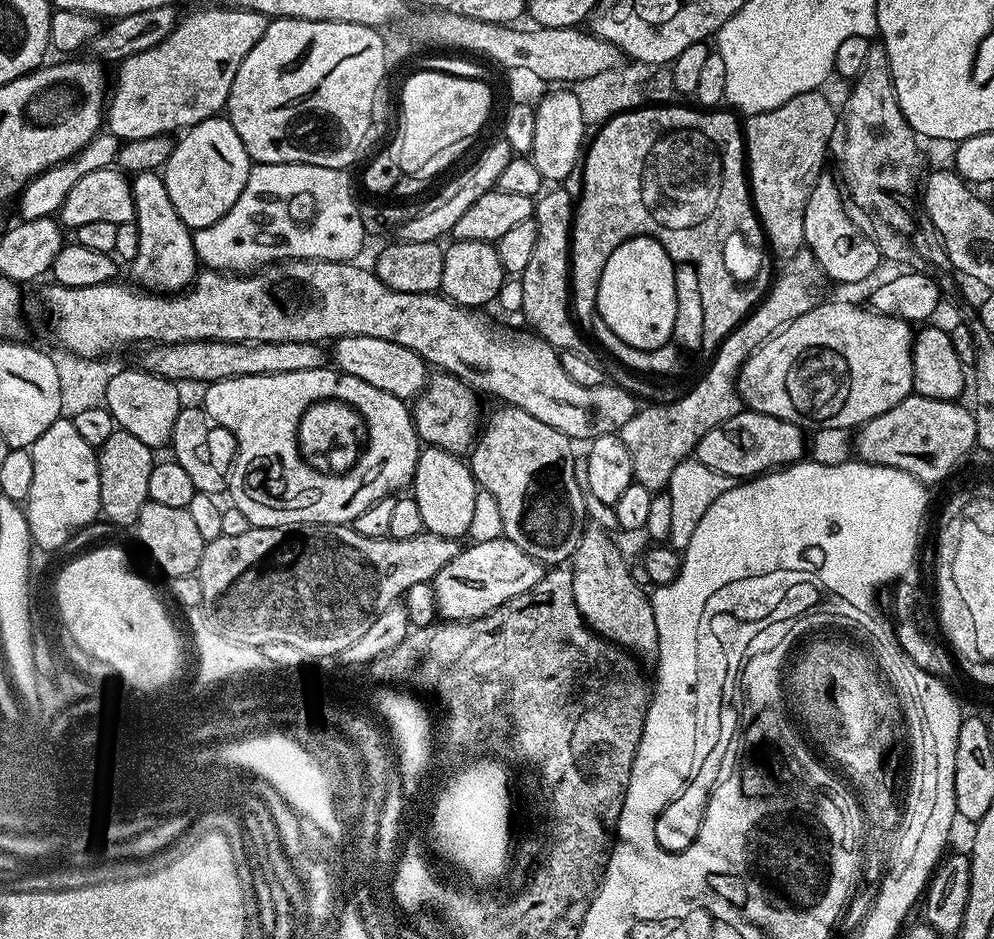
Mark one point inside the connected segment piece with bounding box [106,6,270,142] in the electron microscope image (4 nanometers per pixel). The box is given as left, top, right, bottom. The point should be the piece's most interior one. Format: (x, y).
(185, 80)

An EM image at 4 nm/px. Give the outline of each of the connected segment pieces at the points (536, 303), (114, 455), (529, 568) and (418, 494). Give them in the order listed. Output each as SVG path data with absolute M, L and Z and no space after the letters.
M564 186L549 187L543 194L535 197L534 219L538 226L538 243L534 245L530 266L526 266L523 276L518 280L520 308L528 319L527 327L560 352L578 352L585 347L570 311L570 253L572 219L575 217L573 193L571 196Z
M117 430L110 434L110 438L106 438L106 442L98 449L98 474L100 475L100 511L103 519L108 519L112 524L128 524L135 525L138 514L142 510L142 506L149 503L148 491L150 490L150 470L154 463L153 449L146 446L146 442L138 442L138 438L134 438L134 434Z
M503 538L494 542L472 542L461 547L458 558L447 566L438 570L435 580L431 581L432 589L436 595L436 611L445 621L467 621L482 619L490 614L496 607L502 606L508 599L517 598L520 594L526 594L535 584L544 578L545 565L540 564L522 546L514 546L514 542Z
M428 446L421 451L416 463L416 473L412 475L410 492L418 502L425 529L439 536L464 538L470 530L478 485L472 477L471 467L460 460L463 459L455 452Z

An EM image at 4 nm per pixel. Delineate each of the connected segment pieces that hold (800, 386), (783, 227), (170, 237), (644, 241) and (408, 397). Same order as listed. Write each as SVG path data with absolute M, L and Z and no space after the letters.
M834 299L828 304L817 303L815 308L791 320L785 328L773 334L740 367L738 391L741 401L753 412L785 419L804 430L828 427L859 429L867 420L878 418L878 414L886 414L886 410L894 410L898 402L913 395L913 339L913 325L906 320L884 316L868 306Z
M823 91L798 94L798 98L790 98L790 102L782 102L774 110L759 112L747 117L742 124L742 135L746 149L746 179L750 185L750 204L756 210L756 217L764 229L766 243L771 255L777 261L791 262L805 247L804 215L806 202L810 198L810 190L814 190L814 182L825 171L824 159L829 159L828 143L832 140L834 126L838 119L837 109L832 109L830 101L824 97Z
M137 172L130 183L136 211L134 223L138 230L138 254L130 261L135 283L141 289L157 294L183 293L198 275L193 229L178 218L178 210L174 210L174 202L170 202L170 194L166 194L160 172Z
M635 236L622 242L602 270L595 311L603 316L615 335L624 336L626 343L638 350L650 351L667 345L673 339L675 326L676 267L653 236Z
M341 336L331 345L330 356L339 371L356 376L378 390L386 390L386 394L394 394L405 402L415 401L430 379L429 365L417 352L398 346L398 342L386 342L386 338Z

